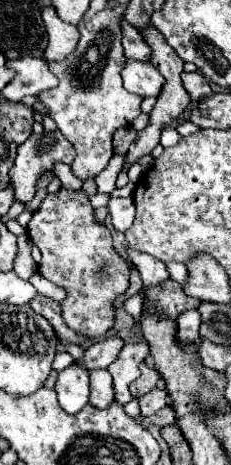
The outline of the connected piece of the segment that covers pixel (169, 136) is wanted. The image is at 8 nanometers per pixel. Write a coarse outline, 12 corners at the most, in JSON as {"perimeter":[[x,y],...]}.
{"perimeter":[[173,126],[161,132],[159,144],[167,146],[179,142],[179,132]]}

